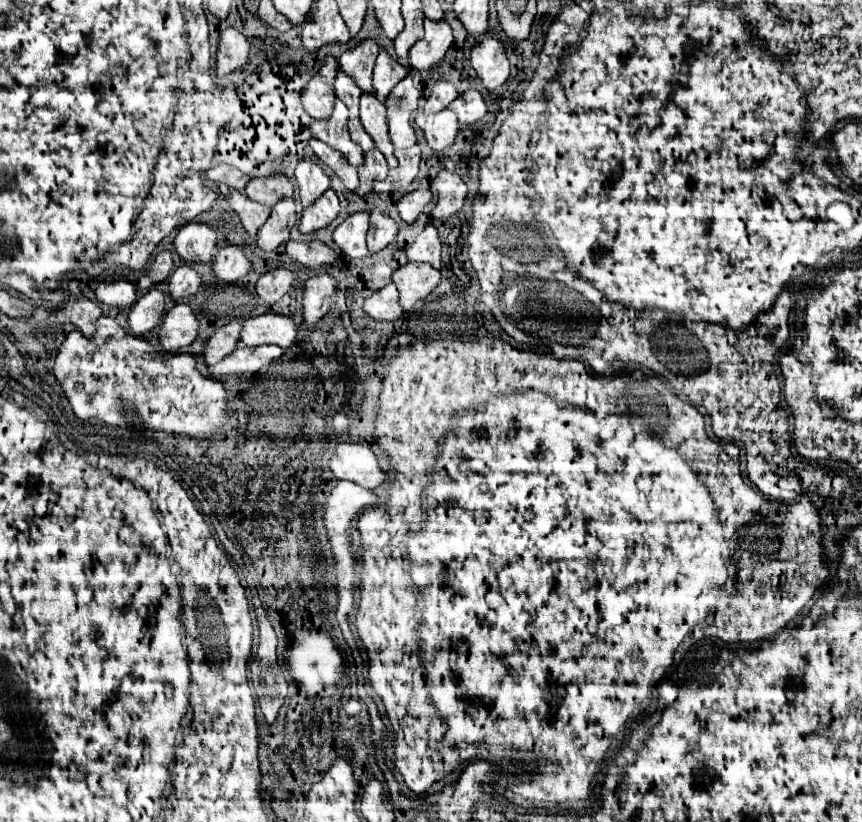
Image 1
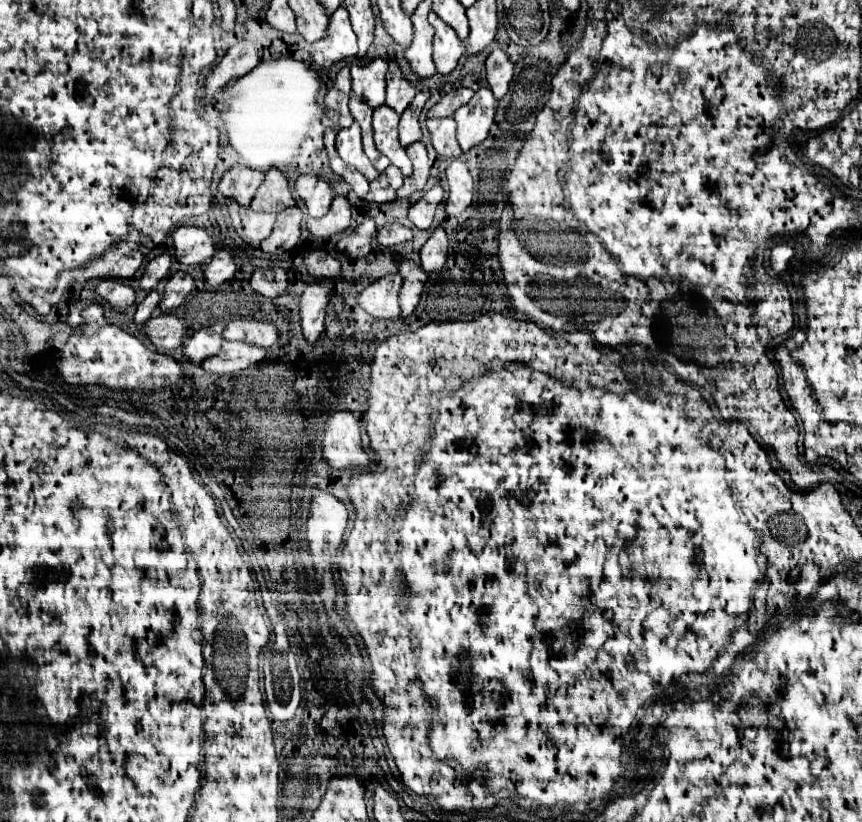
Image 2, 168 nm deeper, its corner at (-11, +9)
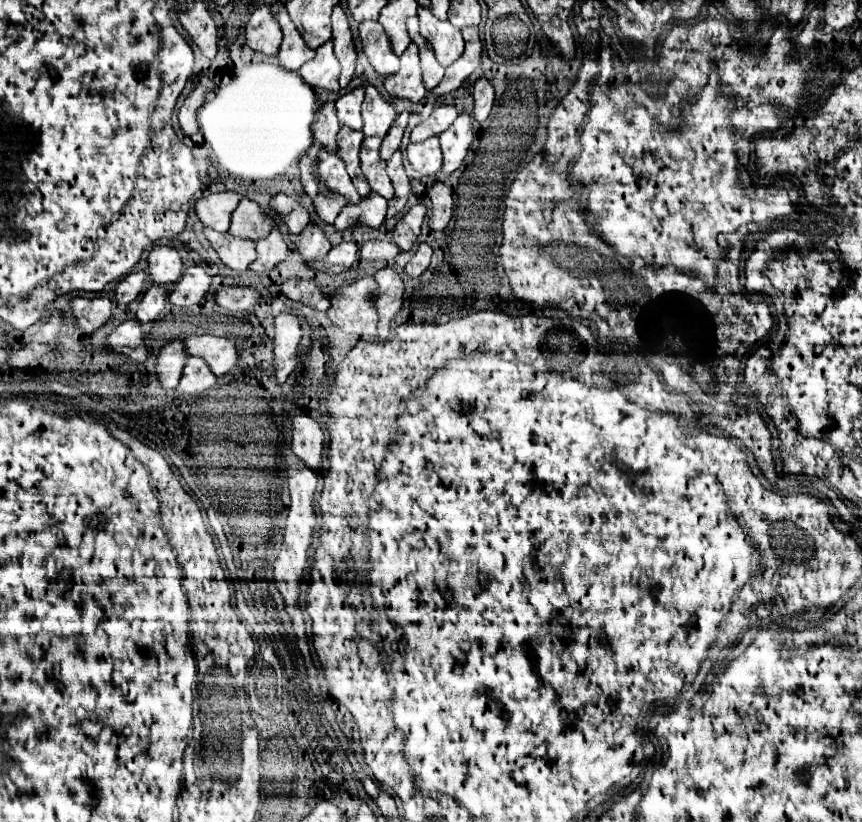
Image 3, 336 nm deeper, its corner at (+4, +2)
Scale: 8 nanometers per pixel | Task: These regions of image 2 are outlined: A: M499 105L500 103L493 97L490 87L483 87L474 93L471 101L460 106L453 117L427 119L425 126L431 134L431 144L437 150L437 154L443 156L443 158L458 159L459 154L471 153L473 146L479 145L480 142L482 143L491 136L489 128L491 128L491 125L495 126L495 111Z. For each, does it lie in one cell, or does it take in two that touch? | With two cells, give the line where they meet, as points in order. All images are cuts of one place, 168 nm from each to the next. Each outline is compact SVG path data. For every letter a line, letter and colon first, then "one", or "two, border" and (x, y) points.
A: two, border (453, 117), (456, 142), (463, 153)

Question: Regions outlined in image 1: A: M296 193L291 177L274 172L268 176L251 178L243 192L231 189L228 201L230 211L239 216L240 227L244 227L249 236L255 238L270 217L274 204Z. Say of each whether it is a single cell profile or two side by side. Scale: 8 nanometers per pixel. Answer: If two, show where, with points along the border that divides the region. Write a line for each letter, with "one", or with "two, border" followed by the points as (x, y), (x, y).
A: two, border (242, 192), (249, 198), (270, 208)

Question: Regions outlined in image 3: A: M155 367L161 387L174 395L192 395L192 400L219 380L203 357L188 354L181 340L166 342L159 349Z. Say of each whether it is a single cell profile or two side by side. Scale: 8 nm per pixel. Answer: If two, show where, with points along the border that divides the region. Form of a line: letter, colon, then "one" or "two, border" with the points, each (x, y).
A: two, border (191, 356), (185, 361), (181, 377), (172, 391)

